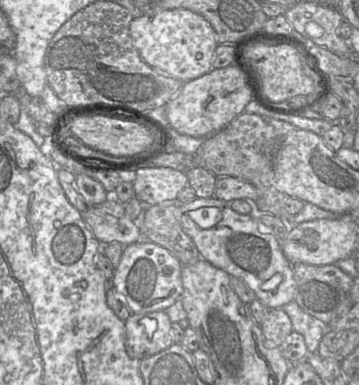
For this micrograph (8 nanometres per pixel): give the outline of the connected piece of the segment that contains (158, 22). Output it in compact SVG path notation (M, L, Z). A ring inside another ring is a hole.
M187 9L143 14L132 20L129 31L142 60L158 72L180 82L187 82L207 74L212 69L218 43L212 26L200 14Z

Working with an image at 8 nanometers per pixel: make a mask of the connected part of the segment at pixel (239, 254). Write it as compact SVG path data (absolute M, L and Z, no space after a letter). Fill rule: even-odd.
M214 196L211 198L195 198L189 203L180 205L180 222L183 231L192 239L203 260L225 271L231 277L243 280L255 293L257 299L267 308L281 308L294 300L296 281L293 267L284 256L280 241L271 232L262 229L255 213L238 214L230 208L229 203Z

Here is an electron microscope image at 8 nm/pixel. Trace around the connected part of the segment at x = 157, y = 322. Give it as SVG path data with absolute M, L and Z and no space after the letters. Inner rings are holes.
M165 311L131 314L124 322L124 328L125 350L134 360L155 355L174 343L172 322Z

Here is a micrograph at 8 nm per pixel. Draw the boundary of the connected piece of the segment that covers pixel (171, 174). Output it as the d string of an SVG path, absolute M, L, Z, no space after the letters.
M166 167L138 168L133 180L134 196L145 206L177 202L178 194L188 185L185 172Z

